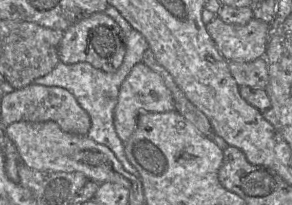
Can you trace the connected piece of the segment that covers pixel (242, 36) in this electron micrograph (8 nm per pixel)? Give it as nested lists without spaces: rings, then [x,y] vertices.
[[[216,16],[206,30],[227,62],[247,63],[265,57],[273,27],[255,18],[245,25],[226,24]]]

